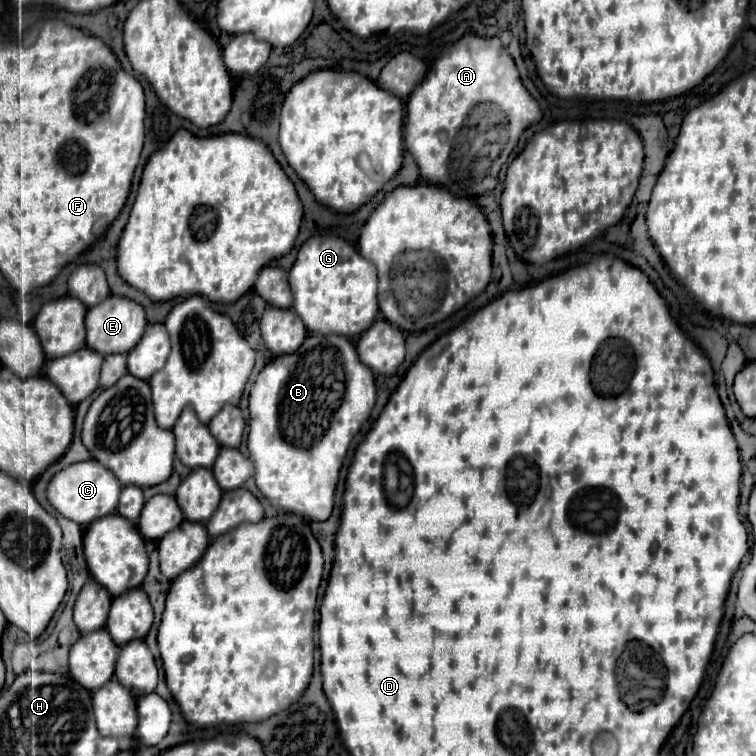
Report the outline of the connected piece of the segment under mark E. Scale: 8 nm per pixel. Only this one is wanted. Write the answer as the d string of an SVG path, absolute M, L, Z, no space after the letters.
M110 296L98 306L90 308L86 314L86 346L96 350L102 356L108 354L128 354L136 342L140 342L142 334L146 328L146 316L140 304L128 300L128 298L118 298Z

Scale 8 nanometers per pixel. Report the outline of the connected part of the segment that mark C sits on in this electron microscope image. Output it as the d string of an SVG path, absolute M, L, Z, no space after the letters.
M88 460L88 462L78 462L78 464L72 464L72 466L60 470L50 480L46 494L48 494L48 502L56 510L60 510L60 514L64 514L64 518L74 520L80 526L88 526L96 518L116 512L120 490L122 490L122 486L120 486L120 482L116 482L116 476L110 470L100 466L96 460Z

